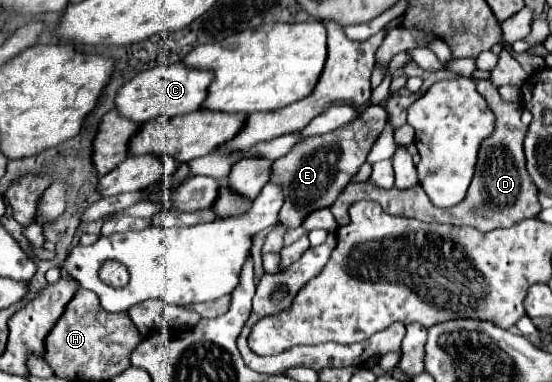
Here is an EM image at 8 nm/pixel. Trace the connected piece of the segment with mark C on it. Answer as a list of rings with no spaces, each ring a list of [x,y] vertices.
[[[182,62],[168,64],[168,66],[156,66],[152,70],[144,70],[136,74],[130,82],[120,86],[116,92],[114,104],[122,118],[132,120],[136,124],[144,124],[160,116],[190,114],[202,106],[210,82],[212,82],[212,72],[192,70],[192,68],[186,68]]]

